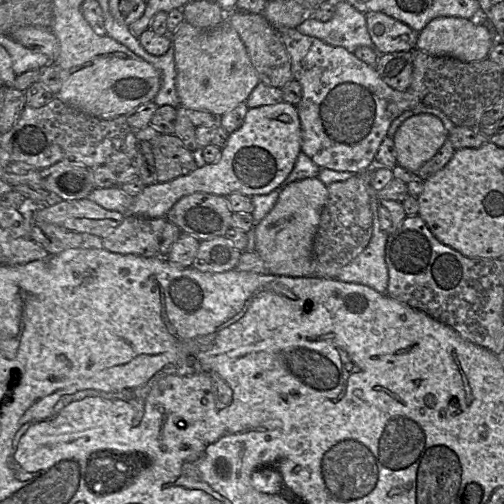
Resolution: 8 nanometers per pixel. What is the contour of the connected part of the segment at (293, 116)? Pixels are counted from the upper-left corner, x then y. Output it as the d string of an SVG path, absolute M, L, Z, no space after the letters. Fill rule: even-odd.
M282 101L249 108L242 125L229 134L220 156L214 163L206 163L169 182L156 182L145 186L134 197L130 214L147 218L166 217L180 198L195 192L225 197L232 193L240 193L250 198L255 195L267 195L286 180L300 152L301 123L295 105Z

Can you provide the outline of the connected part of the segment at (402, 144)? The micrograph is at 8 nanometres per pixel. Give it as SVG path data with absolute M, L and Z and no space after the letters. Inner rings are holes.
M419 114L405 120L391 137L397 165L417 173L448 139L449 132L439 118Z

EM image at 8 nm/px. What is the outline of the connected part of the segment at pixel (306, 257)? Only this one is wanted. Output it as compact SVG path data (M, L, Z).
M318 177L294 181L282 190L272 210L255 227L255 252L264 261L268 273L290 277L312 276L313 242L327 197L327 186Z

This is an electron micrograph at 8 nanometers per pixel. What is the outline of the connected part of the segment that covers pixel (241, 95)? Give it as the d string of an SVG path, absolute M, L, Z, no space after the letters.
M183 20L171 34L176 67L176 90L180 105L221 117L248 96L260 82L238 32L224 20L210 29L197 28Z

